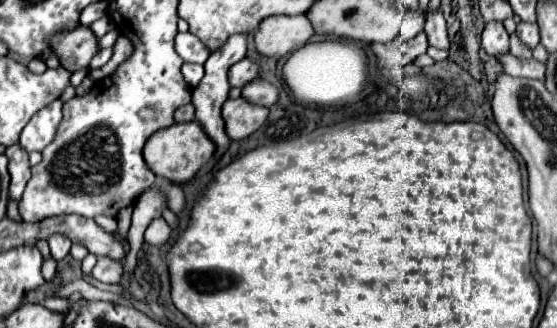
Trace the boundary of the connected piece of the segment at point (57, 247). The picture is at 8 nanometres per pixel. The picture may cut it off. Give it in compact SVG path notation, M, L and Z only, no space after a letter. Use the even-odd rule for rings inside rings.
M53 234L49 238L49 246L51 246L51 256L55 260L63 260L67 254L69 254L69 248L71 248L71 240L67 236L61 236L61 234Z

